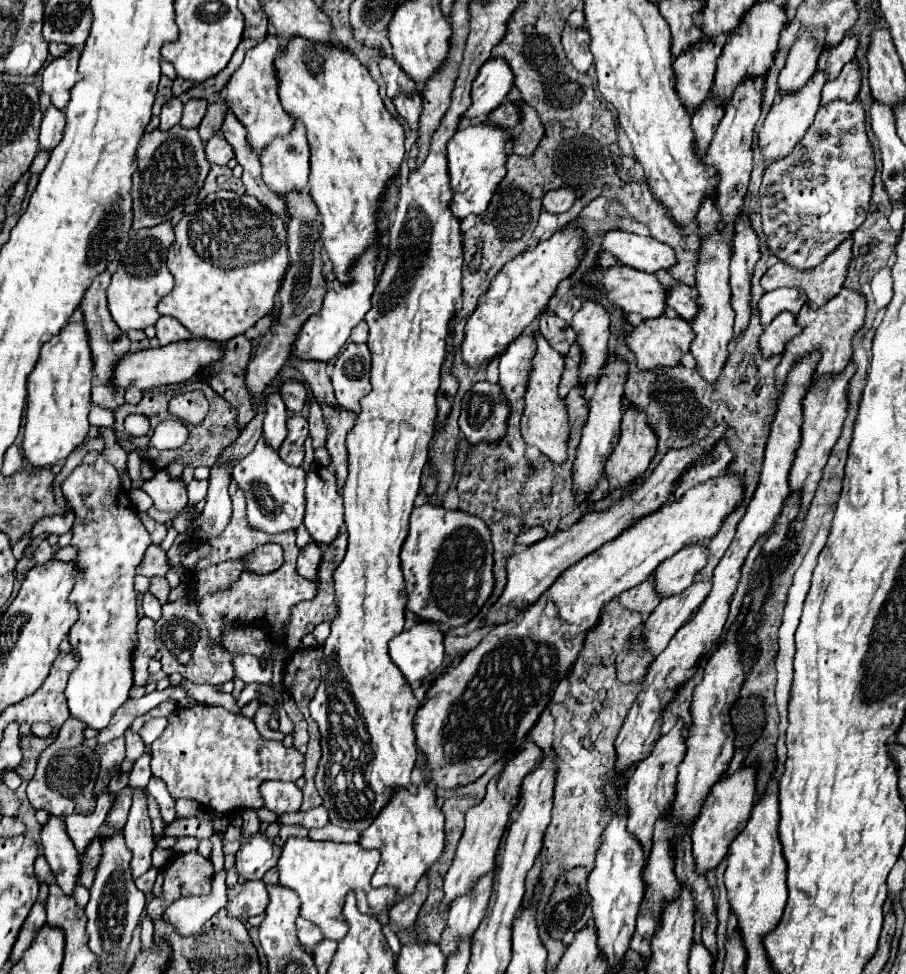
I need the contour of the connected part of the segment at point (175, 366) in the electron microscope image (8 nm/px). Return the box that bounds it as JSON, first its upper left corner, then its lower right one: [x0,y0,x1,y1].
[112,340,222,392]

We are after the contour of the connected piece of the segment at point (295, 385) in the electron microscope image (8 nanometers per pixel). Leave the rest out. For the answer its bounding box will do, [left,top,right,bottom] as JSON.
[280,382,306,412]

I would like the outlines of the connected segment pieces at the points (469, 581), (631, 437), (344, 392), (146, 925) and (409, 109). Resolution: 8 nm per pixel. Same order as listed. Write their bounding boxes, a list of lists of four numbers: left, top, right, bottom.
[[400,504,494,626],[606,406,658,488],[332,342,370,412],[142,916,154,950],[394,94,422,130]]

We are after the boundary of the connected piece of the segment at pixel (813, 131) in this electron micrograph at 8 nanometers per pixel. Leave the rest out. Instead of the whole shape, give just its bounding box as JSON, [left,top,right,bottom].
[760,100,874,270]

